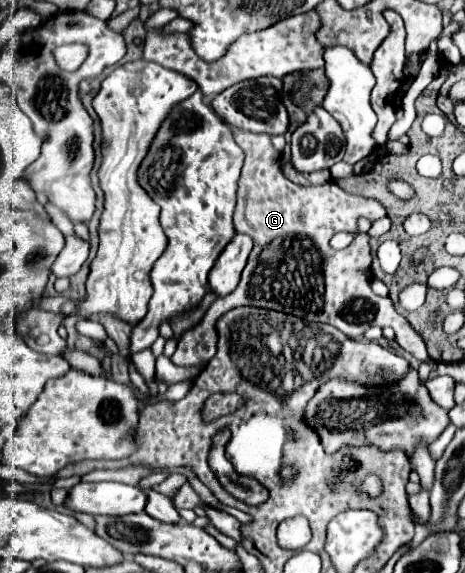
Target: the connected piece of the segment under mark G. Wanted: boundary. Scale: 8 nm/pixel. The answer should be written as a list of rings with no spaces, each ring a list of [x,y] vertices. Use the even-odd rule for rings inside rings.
[[[240,131],[236,135],[236,143],[244,149],[246,161],[238,181],[234,229],[250,235],[254,239],[254,249],[242,271],[238,287],[230,295],[218,297],[208,307],[202,321],[182,333],[172,361],[180,367],[206,365],[214,357],[218,341],[214,323],[220,315],[238,305],[256,305],[290,313],[306,321],[328,323],[350,339],[362,337],[372,325],[392,327],[398,335],[400,347],[418,361],[426,361],[426,343],[420,333],[412,329],[406,317],[396,313],[390,299],[378,297],[372,291],[370,279],[366,277],[366,271],[370,271],[372,265],[370,237],[368,233],[358,233],[356,221],[362,215],[368,219],[384,217],[386,209],[376,199],[350,195],[338,187],[338,179],[353,175],[353,166],[338,162],[330,169],[331,179],[324,185],[300,187],[284,177],[280,153],[272,147],[270,135]],[[340,231],[358,233],[358,237],[354,237],[346,249],[336,251],[330,247],[330,239]]]

